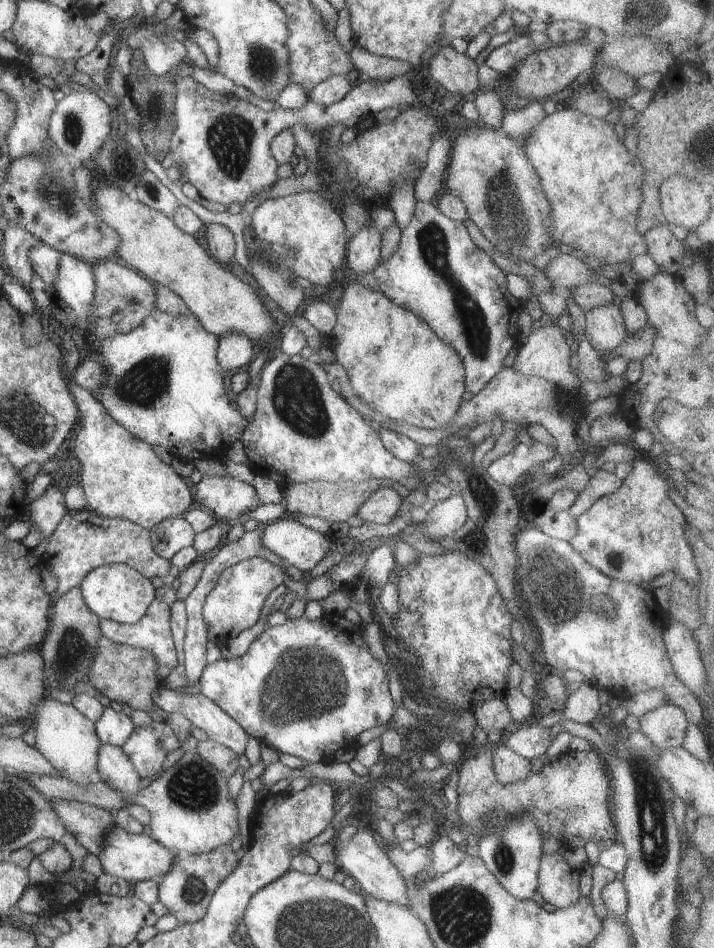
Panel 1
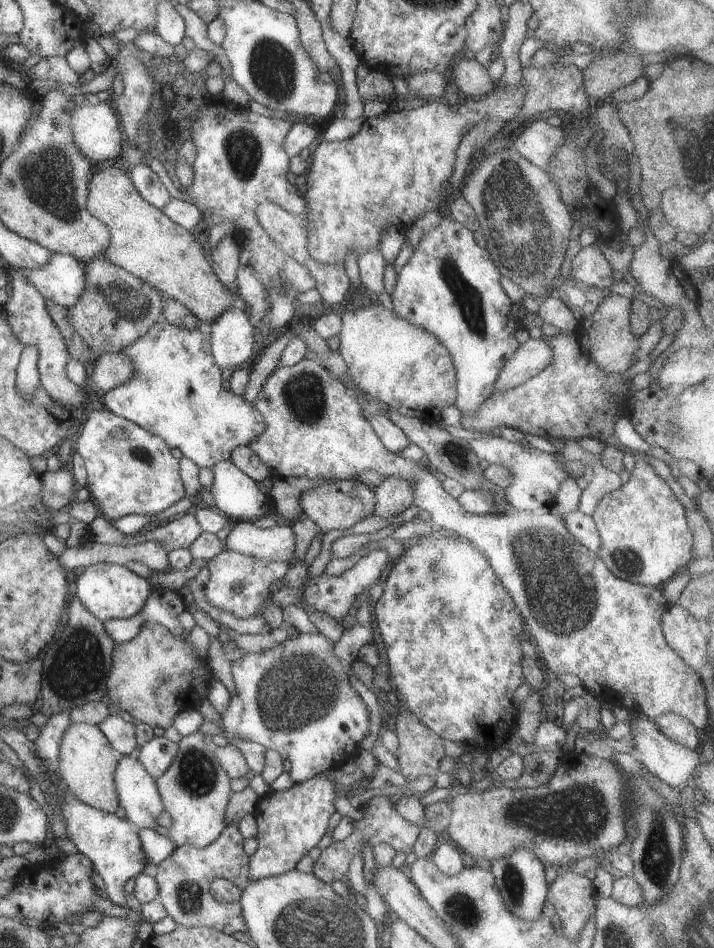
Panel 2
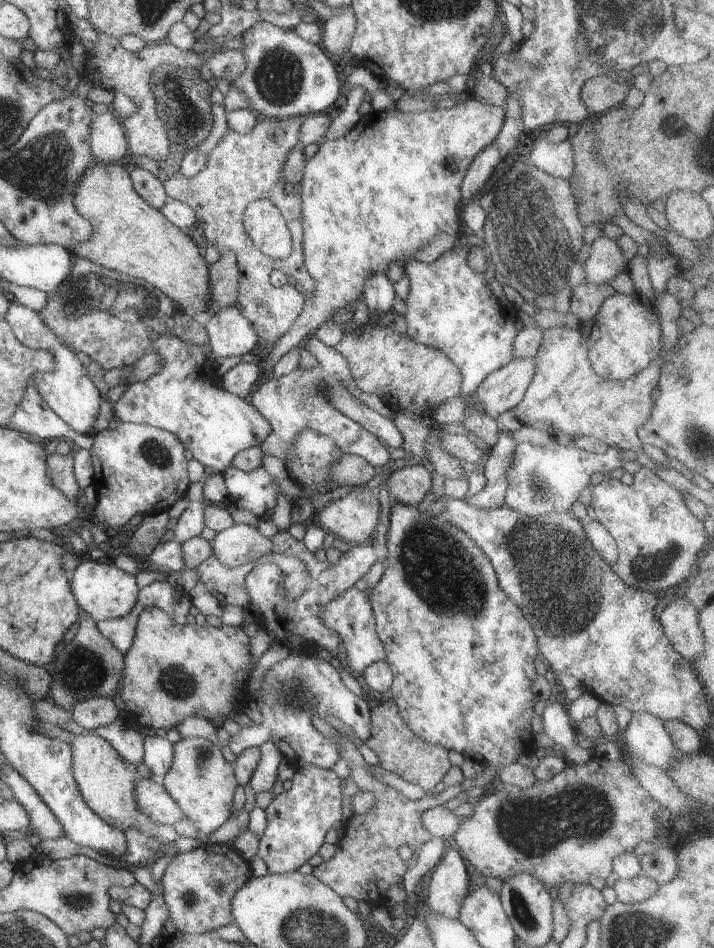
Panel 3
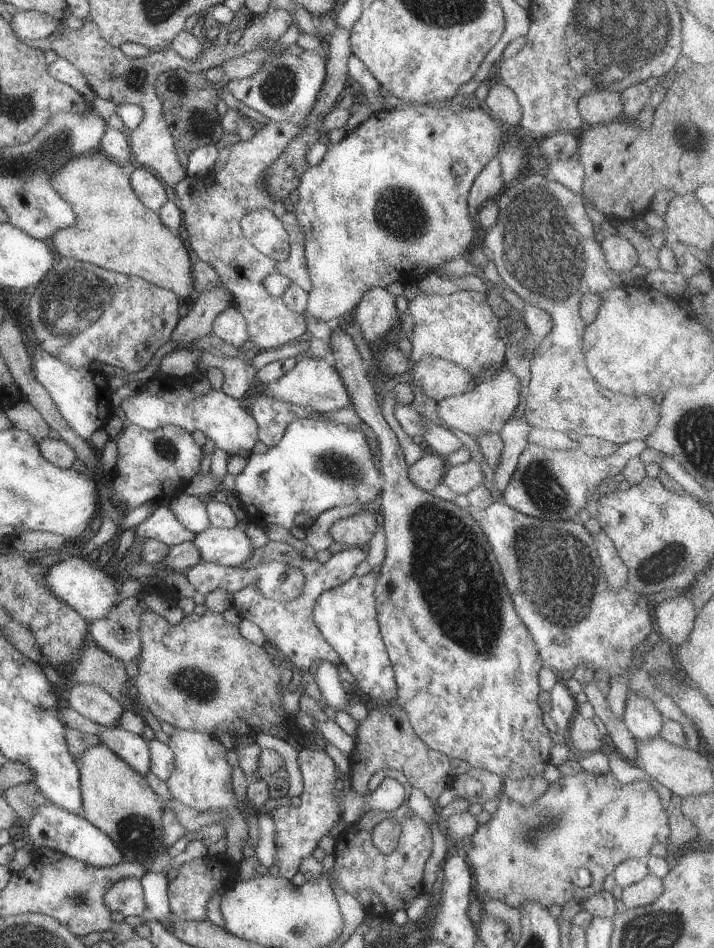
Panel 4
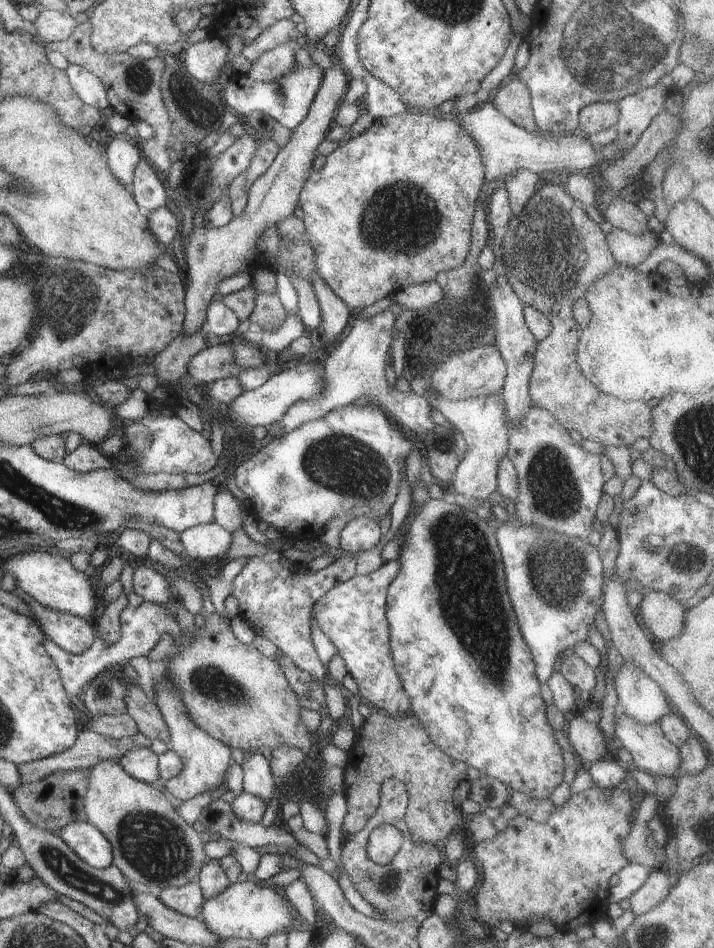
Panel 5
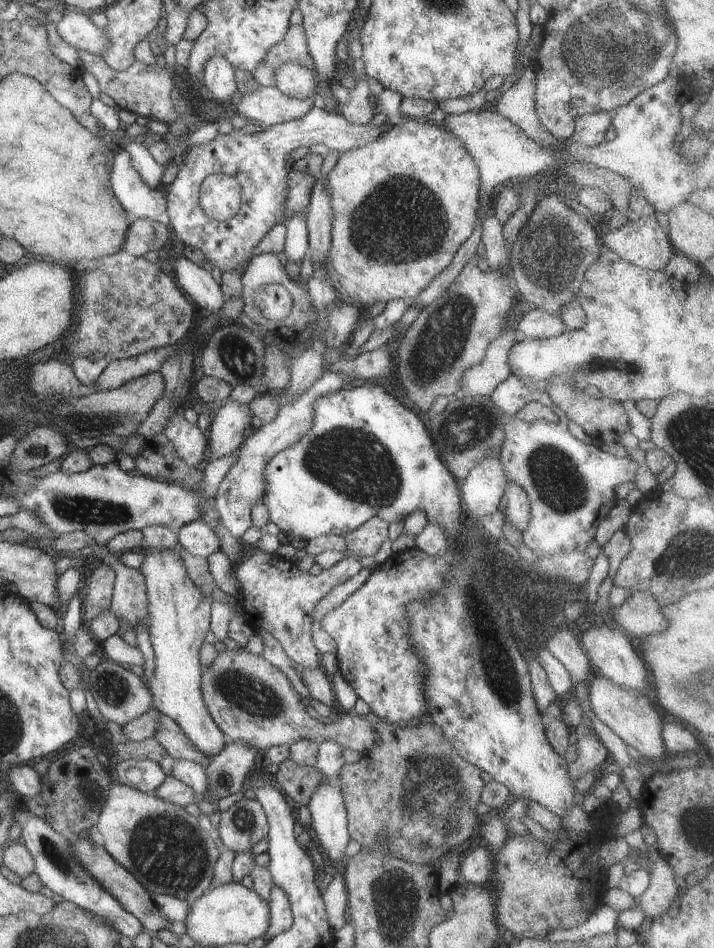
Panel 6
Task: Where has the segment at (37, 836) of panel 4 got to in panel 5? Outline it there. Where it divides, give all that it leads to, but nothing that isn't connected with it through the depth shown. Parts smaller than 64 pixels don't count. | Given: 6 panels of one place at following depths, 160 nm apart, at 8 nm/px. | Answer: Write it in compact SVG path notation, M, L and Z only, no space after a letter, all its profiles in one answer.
M74 821L62 827L58 834L78 858L90 866L103 869L112 864L113 850L110 841L89 821Z

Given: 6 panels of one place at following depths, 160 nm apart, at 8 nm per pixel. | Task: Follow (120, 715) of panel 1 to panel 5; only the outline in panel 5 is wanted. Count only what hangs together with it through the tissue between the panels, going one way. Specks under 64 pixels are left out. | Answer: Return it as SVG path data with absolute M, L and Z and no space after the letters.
M146 747L132 749L118 763L132 778L140 782L157 785L156 780L161 780L159 756Z

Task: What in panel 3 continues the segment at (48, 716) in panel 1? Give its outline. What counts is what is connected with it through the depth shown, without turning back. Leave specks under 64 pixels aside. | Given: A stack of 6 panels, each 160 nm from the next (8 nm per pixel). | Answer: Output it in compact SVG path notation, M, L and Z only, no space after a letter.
M83 732L70 742L72 749L72 770L77 789L85 803L102 820L118 827L124 834L141 831L143 813L136 798L136 765L124 760L103 738L94 732Z

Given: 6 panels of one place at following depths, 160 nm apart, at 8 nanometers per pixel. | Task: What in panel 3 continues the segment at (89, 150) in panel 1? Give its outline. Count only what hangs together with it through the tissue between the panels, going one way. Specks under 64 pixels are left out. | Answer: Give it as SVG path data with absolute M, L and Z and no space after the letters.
M112 111L95 114L91 122L91 153L94 161L116 163L128 155L128 144L122 122L117 120Z

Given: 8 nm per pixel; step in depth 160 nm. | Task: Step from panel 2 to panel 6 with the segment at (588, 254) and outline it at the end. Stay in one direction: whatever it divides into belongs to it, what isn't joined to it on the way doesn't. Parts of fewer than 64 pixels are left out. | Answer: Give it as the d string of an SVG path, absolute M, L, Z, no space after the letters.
M652 213L648 216L631 218L625 226L613 231L601 228L600 240L604 248L613 250L622 260L643 269L662 272L675 254L667 233L668 231L658 223L656 215Z

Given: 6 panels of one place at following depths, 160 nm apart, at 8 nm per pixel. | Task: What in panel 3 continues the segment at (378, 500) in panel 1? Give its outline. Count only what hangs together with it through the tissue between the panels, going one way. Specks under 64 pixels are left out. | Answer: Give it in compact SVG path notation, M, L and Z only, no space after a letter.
M423 463L404 466L389 476L388 488L391 498L409 505L418 505L432 488L432 473Z

